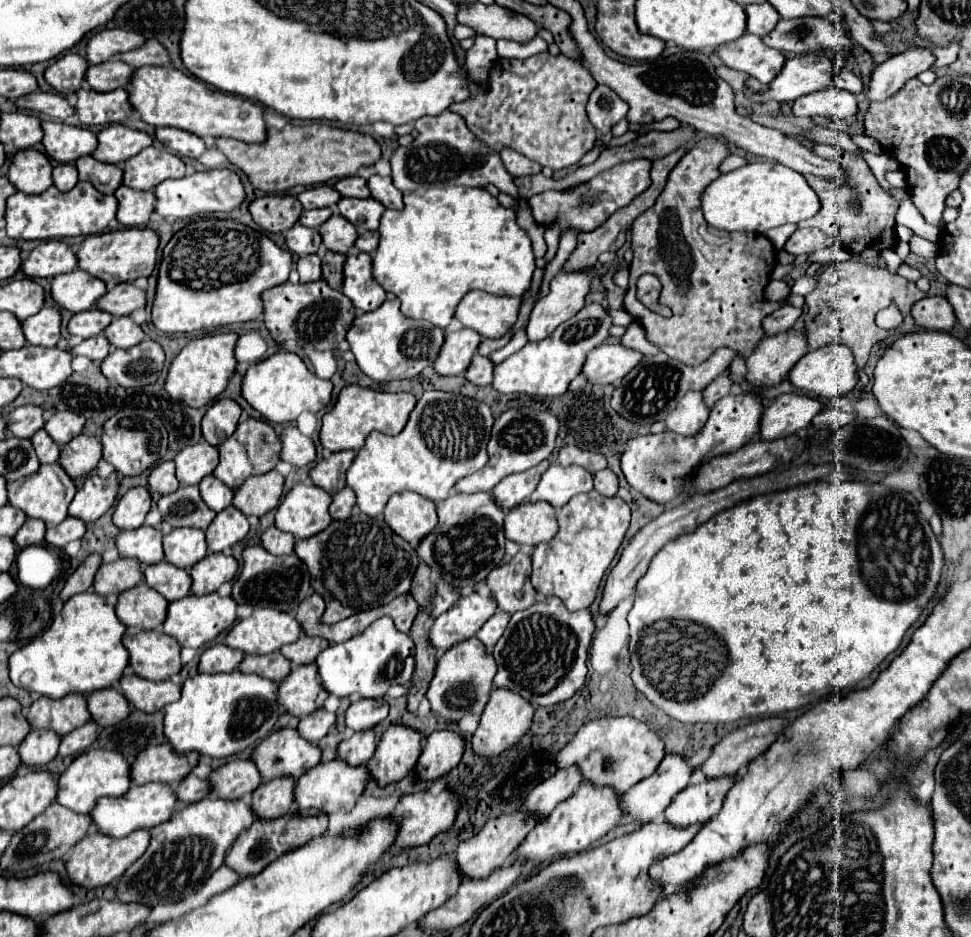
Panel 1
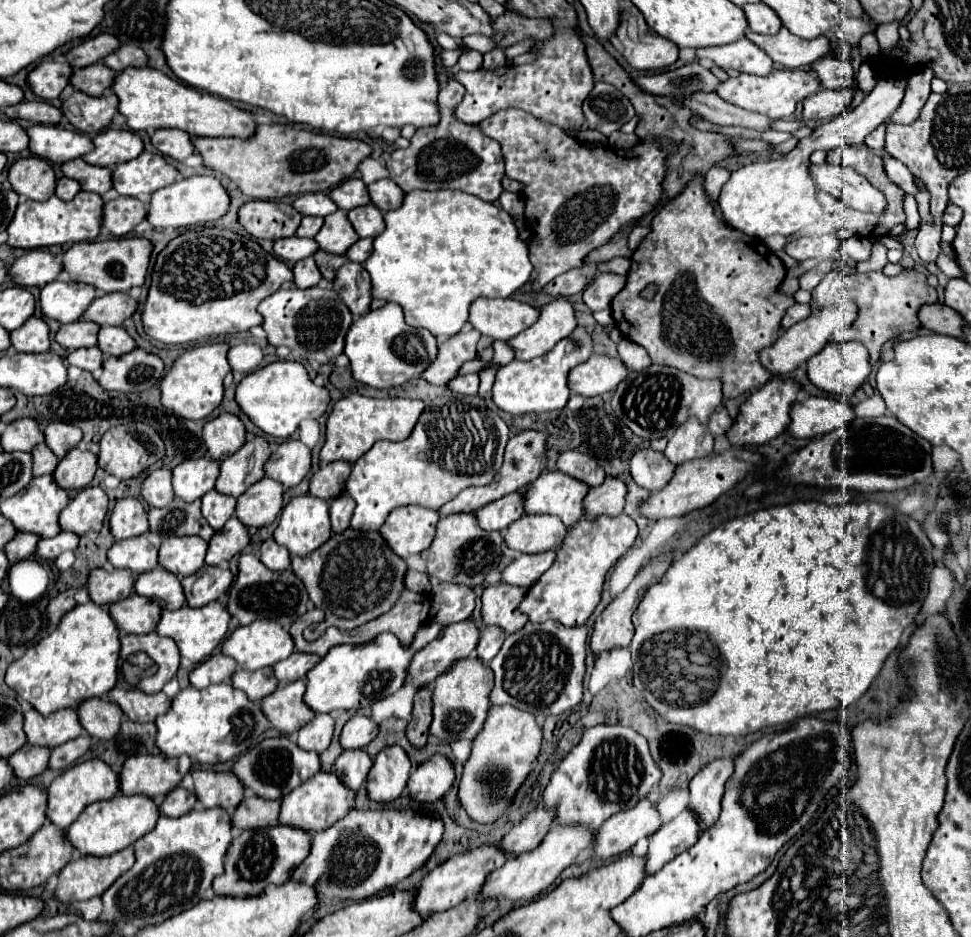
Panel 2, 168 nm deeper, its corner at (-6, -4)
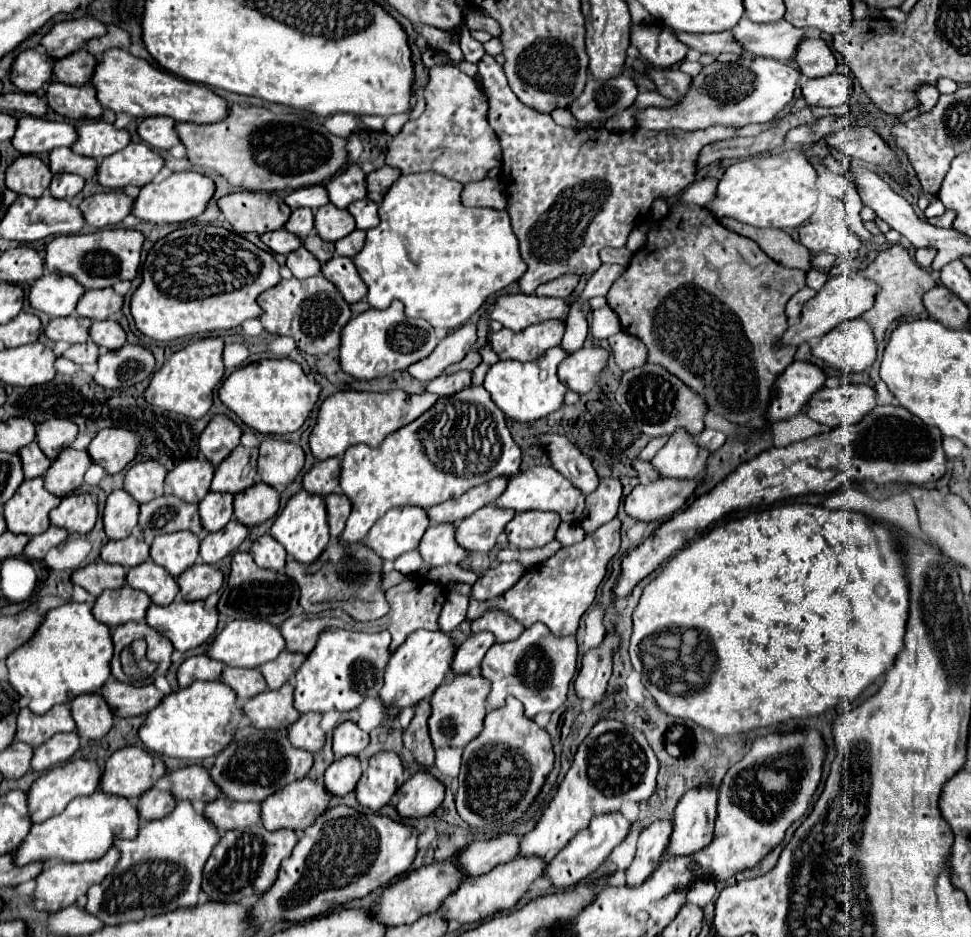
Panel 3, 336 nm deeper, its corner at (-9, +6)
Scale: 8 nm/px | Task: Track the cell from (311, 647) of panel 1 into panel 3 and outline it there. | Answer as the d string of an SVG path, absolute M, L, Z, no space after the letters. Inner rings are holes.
M283 651L277 659L261 665L257 669L265 677L267 689L279 689L281 685L293 681L293 675L295 675L297 667L301 667L303 661L305 661L305 655L295 655L295 653Z

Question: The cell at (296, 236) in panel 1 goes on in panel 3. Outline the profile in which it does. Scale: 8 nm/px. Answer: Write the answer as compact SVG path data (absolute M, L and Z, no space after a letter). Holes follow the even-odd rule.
M271 231L271 233L265 233L261 235L261 241L275 253L281 253L281 255L289 255L291 251L295 251L299 245L301 245L301 239L295 237L293 233L289 231Z

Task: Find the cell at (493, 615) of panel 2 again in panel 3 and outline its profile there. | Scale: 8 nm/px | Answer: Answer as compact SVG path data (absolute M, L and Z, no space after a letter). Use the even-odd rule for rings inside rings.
M489 611L487 615L483 615L481 619L471 623L471 631L479 633L479 631L491 631L495 637L495 643L509 643L513 639L517 639L523 633L523 627L519 623L515 623L509 615L499 613L499 611Z

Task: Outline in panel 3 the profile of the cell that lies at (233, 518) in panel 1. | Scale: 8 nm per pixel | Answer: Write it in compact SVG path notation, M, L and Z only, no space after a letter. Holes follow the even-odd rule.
M231 519L221 531L211 533L201 543L201 561L207 565L217 565L223 557L237 551L237 547L247 537L247 527L243 527L237 519Z

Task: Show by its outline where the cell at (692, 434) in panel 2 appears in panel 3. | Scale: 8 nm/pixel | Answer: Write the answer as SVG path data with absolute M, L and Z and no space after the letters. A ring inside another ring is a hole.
M675 431L665 447L653 457L653 467L659 477L669 479L693 479L697 481L707 467L709 453L699 449L695 437L687 431Z

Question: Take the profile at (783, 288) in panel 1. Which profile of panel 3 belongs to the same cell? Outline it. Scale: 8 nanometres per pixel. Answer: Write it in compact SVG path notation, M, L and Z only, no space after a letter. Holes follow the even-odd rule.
M723 217L723 219L719 219L719 223L739 235L755 239L761 245L761 249L781 265L803 269L803 271L811 269L811 265L809 265L810 251L801 243L797 243L789 233L777 231L777 229L759 229L759 227L743 225L739 221L733 221L731 217Z

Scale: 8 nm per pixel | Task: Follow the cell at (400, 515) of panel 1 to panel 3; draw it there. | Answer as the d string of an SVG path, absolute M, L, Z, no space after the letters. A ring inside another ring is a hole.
M399 507L385 513L369 531L365 545L373 547L383 561L395 561L399 555L419 547L429 527L427 513L419 507Z

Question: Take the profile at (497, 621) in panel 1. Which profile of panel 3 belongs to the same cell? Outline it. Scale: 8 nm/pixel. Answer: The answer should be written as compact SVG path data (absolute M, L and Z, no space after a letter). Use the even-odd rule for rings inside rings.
M483 631L471 635L467 641L463 641L451 661L451 671L453 675L469 675L477 673L479 665L487 653L487 649L493 645L493 635Z

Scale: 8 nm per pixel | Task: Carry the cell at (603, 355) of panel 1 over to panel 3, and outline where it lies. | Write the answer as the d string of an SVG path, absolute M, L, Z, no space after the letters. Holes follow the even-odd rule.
M583 347L575 351L561 361L561 367L559 367L561 373L557 371L557 375L561 375L559 381L567 389L583 395L595 385L595 377L607 365L607 357L609 357L609 351L603 347L597 347L597 349Z

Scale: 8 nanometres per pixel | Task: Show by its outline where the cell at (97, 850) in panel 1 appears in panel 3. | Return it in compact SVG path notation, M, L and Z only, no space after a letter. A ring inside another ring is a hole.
M111 847L101 859L97 861L85 861L85 863L61 863L61 861L51 861L43 867L43 871L37 875L35 879L35 891L33 897L45 901L45 911L59 911L65 909L69 905L73 905L77 901L77 897L85 895L89 891L89 887L93 883L101 883L101 879L105 879L115 863L119 861L119 851L115 847Z

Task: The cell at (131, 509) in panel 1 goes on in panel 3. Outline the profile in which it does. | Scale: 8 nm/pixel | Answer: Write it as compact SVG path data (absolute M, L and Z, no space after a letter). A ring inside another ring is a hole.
M125 489L113 491L107 497L103 511L105 535L113 541L129 537L133 527L137 525L137 515L139 515L137 501Z

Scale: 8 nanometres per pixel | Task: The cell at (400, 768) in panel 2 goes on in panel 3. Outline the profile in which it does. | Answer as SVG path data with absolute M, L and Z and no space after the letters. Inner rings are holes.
M381 751L369 759L369 767L355 787L357 801L371 811L379 811L391 801L403 781L401 759L391 751Z

